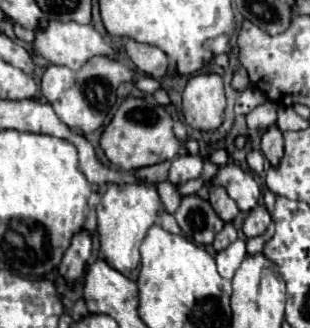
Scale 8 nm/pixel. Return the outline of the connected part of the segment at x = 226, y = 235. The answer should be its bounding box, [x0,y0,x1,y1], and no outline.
[213,223,237,251]

